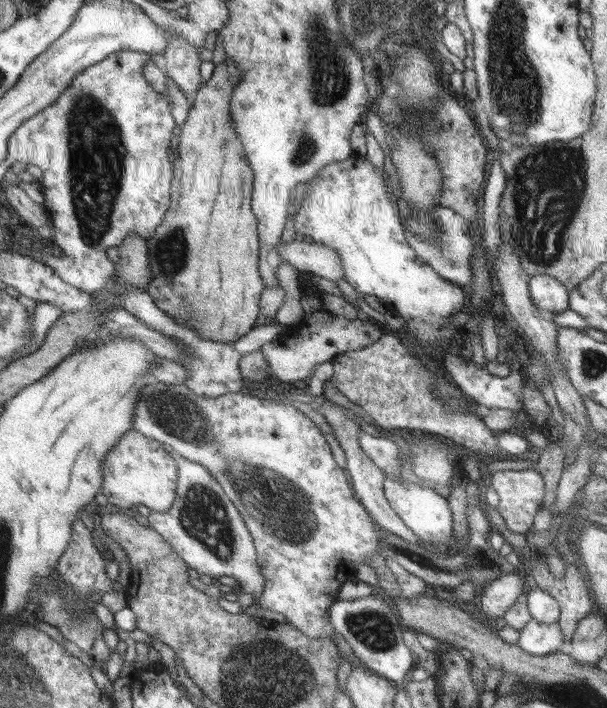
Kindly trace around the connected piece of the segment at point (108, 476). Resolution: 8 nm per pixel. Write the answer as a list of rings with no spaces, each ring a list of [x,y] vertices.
[[[132,428],[106,454],[101,470],[105,472],[102,494],[108,499],[109,507],[118,506],[128,513],[140,504],[158,513],[166,513],[173,508],[178,484],[176,455],[166,451],[161,442],[146,438]]]

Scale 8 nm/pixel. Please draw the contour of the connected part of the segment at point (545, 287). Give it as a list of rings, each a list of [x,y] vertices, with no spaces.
[[[534,274],[527,282],[532,302],[547,318],[569,309],[569,290],[558,278],[548,274]]]

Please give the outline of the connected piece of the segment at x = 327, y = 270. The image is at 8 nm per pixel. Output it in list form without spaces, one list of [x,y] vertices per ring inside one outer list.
[[[304,239],[303,241],[283,242],[277,245],[281,262],[287,262],[300,273],[312,273],[337,282],[344,279],[344,271],[339,257],[327,247]]]

